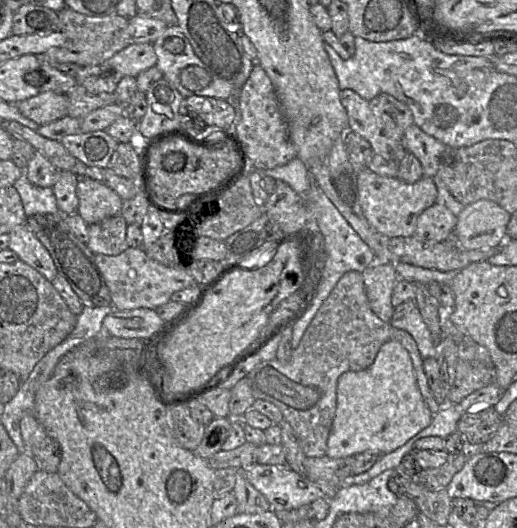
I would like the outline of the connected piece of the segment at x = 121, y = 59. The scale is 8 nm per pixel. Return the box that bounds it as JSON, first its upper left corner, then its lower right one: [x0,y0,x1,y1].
[101,44,157,77]

